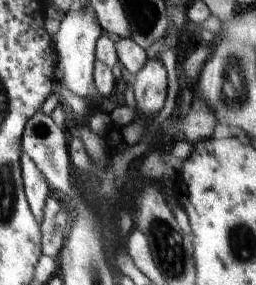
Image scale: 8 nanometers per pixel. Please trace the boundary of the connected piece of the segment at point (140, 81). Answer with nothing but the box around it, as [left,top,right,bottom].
[132,58,168,116]

